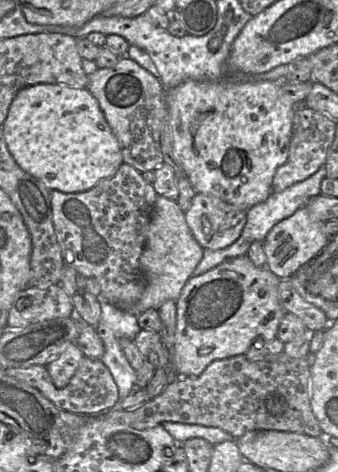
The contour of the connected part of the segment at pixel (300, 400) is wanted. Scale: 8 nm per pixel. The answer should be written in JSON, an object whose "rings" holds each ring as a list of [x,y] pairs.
{"rings":[[[283,352],[249,360],[245,355],[214,360],[199,376],[177,378],[163,392],[142,405],[104,412],[107,418],[136,430],[164,422],[218,427],[238,439],[254,430],[274,430],[322,437],[310,405],[311,357],[291,358]]]}

